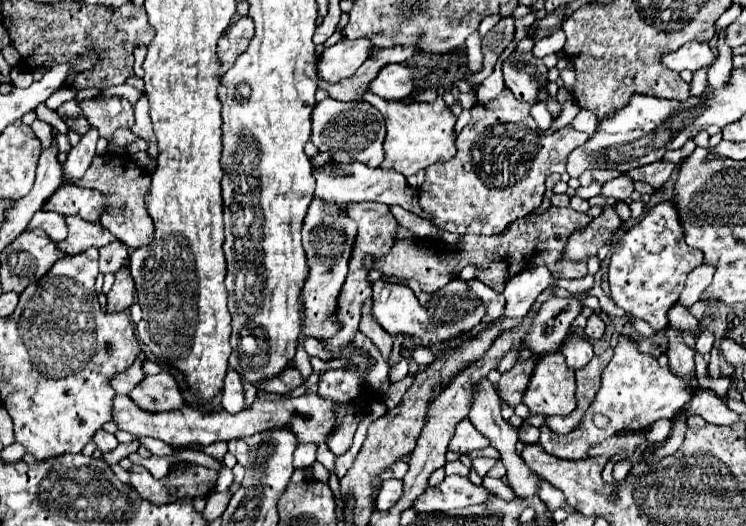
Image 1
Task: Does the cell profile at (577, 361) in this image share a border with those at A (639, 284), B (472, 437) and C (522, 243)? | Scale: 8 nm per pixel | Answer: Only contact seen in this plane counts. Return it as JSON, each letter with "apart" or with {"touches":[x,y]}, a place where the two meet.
{"A":"apart","B":"apart","C":"apart"}

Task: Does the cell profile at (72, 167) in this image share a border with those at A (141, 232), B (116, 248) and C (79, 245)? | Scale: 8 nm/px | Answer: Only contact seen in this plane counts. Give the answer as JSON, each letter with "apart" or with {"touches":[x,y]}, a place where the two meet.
{"A":{"touches":[84,173]},"B":"apart","C":"apart"}

